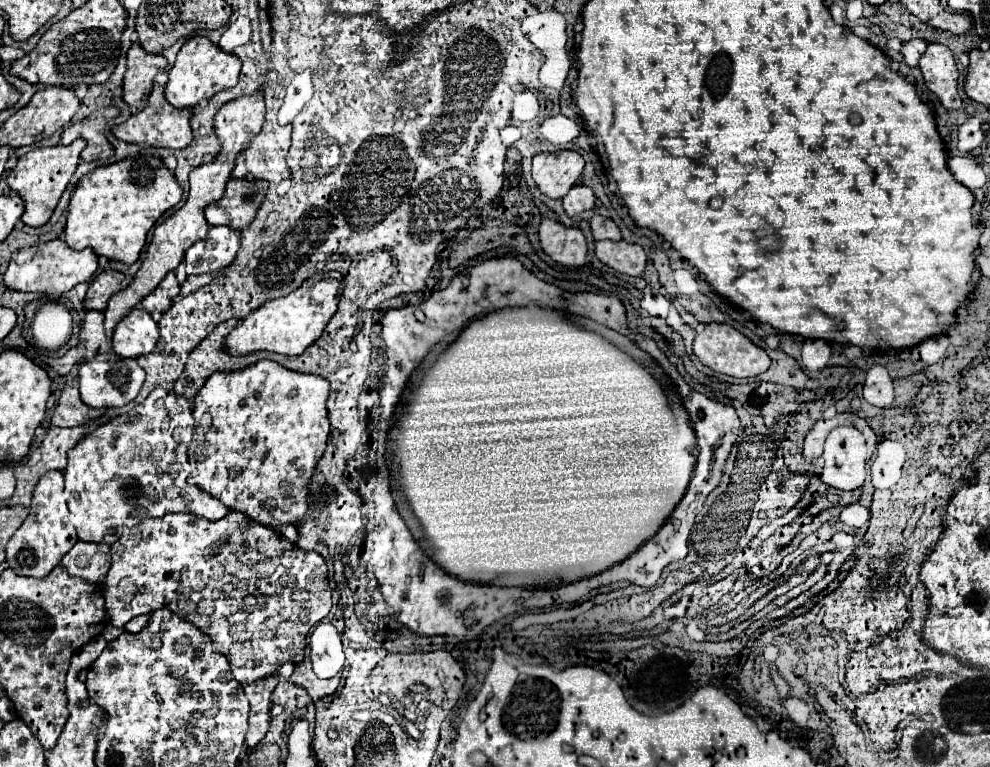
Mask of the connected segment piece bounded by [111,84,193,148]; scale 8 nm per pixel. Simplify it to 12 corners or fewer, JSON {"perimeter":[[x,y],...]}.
{"perimeter":[[155,84],[147,106],[111,134],[123,142],[185,148],[191,110]]}

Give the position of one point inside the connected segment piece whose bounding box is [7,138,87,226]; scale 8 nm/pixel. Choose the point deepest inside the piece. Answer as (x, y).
(40, 177)

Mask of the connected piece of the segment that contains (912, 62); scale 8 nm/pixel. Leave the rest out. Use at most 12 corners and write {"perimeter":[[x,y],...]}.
{"perimeter":[[925,40],[903,42],[901,54],[907,66],[917,66]]}

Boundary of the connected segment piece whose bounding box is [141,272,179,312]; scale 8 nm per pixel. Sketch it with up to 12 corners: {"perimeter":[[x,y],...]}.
{"perimeter":[[173,272],[143,298],[147,312],[167,312],[179,296]]}

